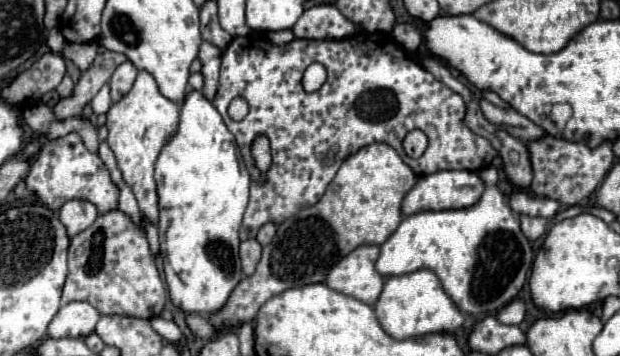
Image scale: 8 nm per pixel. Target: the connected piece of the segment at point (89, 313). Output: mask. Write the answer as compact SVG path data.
M87 301L63 305L53 317L47 333L49 337L87 337L95 331L101 313Z

